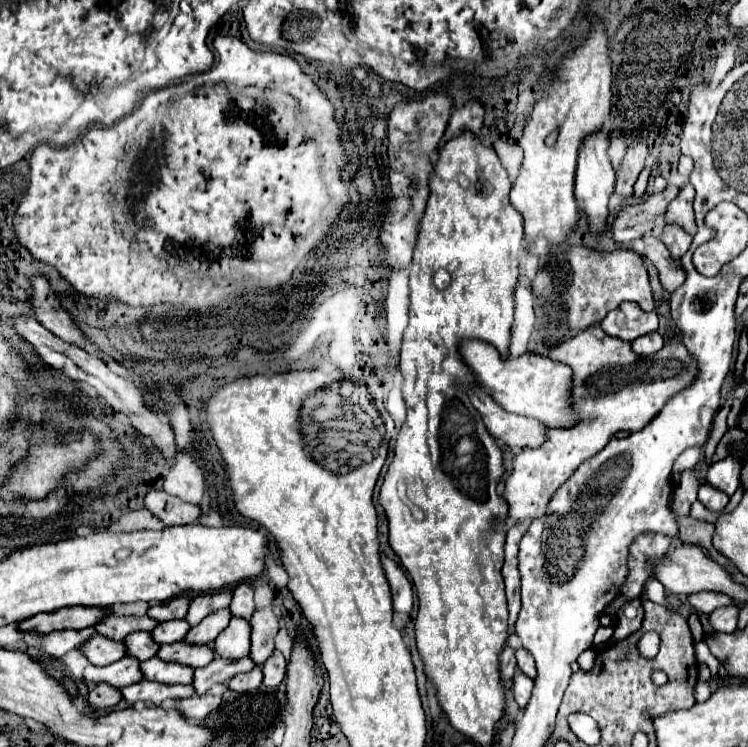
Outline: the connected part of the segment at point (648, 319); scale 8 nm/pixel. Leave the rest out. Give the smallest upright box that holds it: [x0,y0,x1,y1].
[602,302,658,342]

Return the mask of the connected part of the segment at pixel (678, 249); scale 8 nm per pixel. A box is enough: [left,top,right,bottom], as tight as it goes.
[660,224,692,258]

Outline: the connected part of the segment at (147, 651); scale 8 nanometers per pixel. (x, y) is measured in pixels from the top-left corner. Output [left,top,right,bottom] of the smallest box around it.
[124,632,160,662]

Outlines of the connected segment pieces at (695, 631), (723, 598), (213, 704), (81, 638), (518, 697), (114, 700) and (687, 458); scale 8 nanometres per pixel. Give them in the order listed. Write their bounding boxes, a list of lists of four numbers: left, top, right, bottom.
[[688,614,704,643],[688,592,732,614],[176,696,220,720],[34,626,96,658],[512,668,534,708],[88,684,122,712],[674,446,702,472]]

